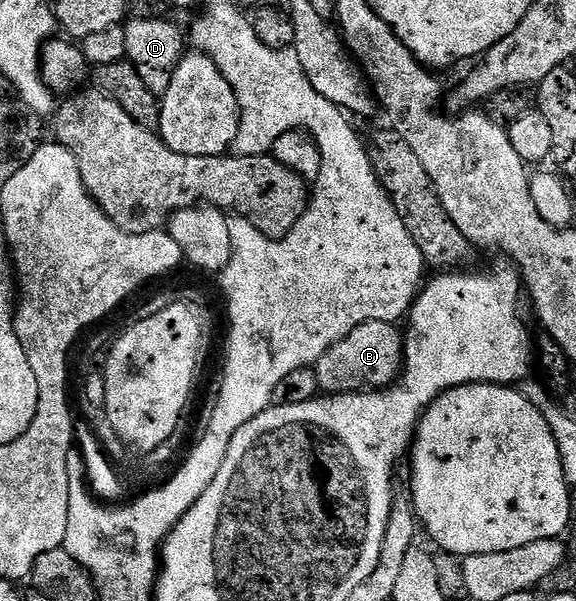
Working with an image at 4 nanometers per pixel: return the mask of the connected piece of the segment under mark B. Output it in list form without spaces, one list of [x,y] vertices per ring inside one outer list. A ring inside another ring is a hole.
[[[364,322],[355,332],[347,332],[343,340],[331,344],[315,367],[318,391],[332,396],[392,387],[403,369],[403,334],[397,329],[391,322]]]

